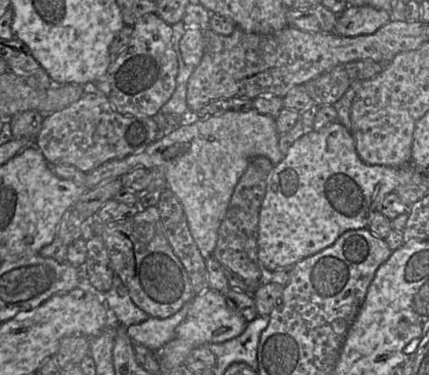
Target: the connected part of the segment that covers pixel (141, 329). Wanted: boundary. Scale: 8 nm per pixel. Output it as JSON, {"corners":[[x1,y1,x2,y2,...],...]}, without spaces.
{"corners":[[190,301,168,318,149,317,140,324,128,326,127,334,134,343,142,344,156,354,175,337,175,330,185,319,189,308]]}

